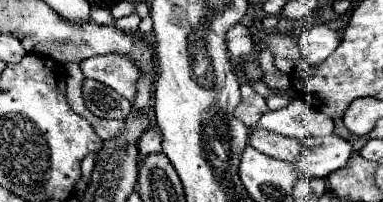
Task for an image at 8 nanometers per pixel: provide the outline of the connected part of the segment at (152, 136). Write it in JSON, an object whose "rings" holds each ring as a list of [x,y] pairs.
{"rings":[[[149,129],[147,133],[143,133],[137,141],[137,151],[139,151],[139,163],[151,155],[151,153],[159,153],[161,151],[161,133],[157,129]]]}

